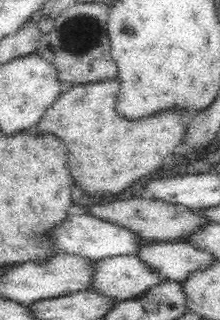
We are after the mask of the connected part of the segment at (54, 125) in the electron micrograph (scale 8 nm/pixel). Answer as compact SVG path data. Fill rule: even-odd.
M116 79L66 86L31 130L39 135L57 136L67 145L68 173L88 197L123 193L174 154L185 135L186 118L177 109L134 122L121 119L115 112L118 93Z

